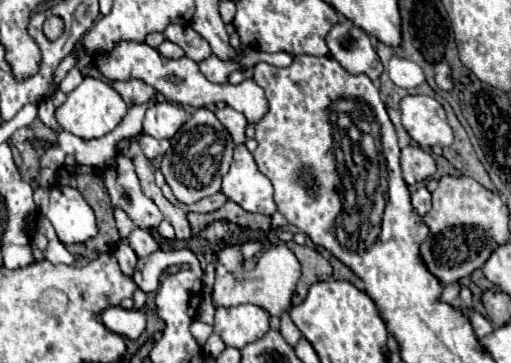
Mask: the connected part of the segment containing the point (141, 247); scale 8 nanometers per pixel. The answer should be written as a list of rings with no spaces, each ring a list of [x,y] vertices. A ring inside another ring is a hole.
[[[135,228],[135,230],[131,232],[131,236],[129,236],[129,246],[135,250],[135,254],[137,254],[139,258],[149,256],[149,254],[153,254],[153,252],[159,250],[159,244],[153,240],[153,236],[151,236],[147,230],[139,230],[139,228]]]

